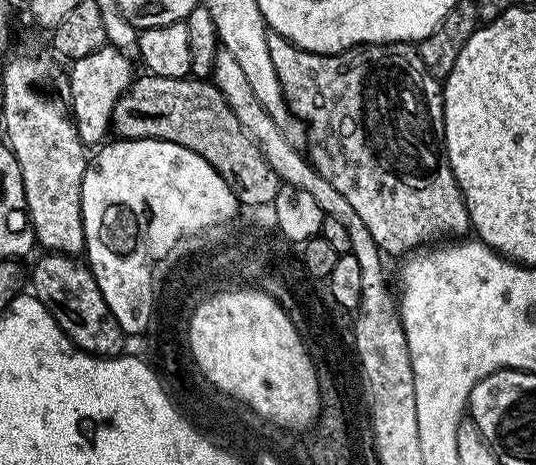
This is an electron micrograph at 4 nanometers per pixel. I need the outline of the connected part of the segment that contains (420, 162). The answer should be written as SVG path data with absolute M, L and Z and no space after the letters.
M270 32L268 52L290 111L306 125L304 150L310 163L356 208L360 220L372 232L372 240L376 240L383 252L406 256L423 244L462 236L471 229L462 189L446 159L443 87L424 68L424 60L420 60L411 43L379 42L341 50L338 54L317 54L300 50L284 36Z

